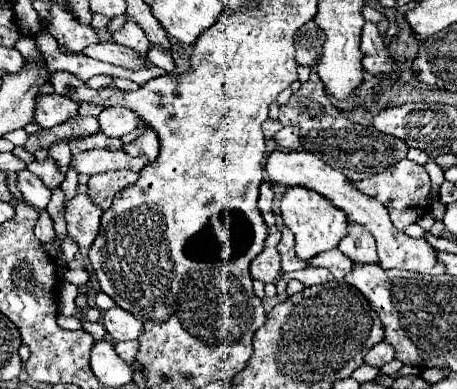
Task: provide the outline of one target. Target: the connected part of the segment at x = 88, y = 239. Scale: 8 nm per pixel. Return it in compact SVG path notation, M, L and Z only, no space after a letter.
M75 195L65 205L65 219L67 219L67 233L71 239L79 243L81 249L91 247L99 233L101 215L97 205L87 195Z

